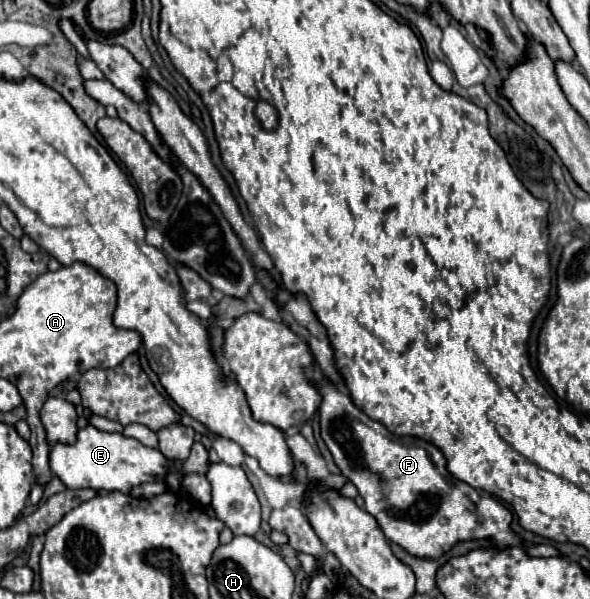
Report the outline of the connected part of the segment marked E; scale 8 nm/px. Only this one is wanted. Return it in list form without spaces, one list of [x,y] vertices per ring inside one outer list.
[[[92,424],[78,430],[74,444],[56,442],[50,448],[50,468],[66,488],[92,488],[108,492],[118,490],[128,494],[134,486],[162,480],[166,476],[168,464],[172,462],[166,460],[160,450],[152,450],[120,432],[98,430]]]

